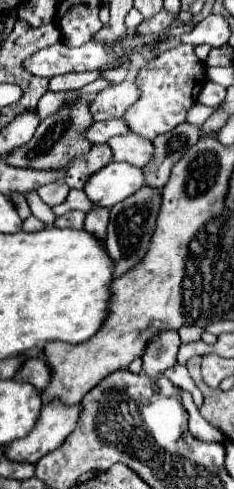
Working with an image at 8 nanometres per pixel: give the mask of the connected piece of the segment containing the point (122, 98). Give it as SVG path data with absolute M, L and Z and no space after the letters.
M121 81L97 93L89 105L93 121L107 121L123 117L125 109L137 101L137 85L133 81Z

